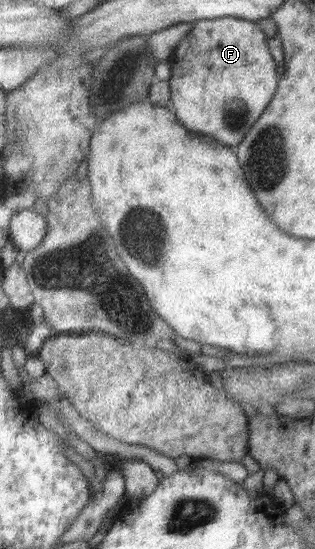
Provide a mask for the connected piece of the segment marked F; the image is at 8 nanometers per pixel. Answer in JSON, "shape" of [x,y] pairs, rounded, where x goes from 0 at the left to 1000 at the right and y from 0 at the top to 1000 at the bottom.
{"shape":[[[752,31],[625,40],[613,56],[575,75],[543,109],[549,199],[581,226],[613,239],[702,253],[714,264],[765,264],[886,166],[883,111],[860,89],[857,69],[819,42]]]}

